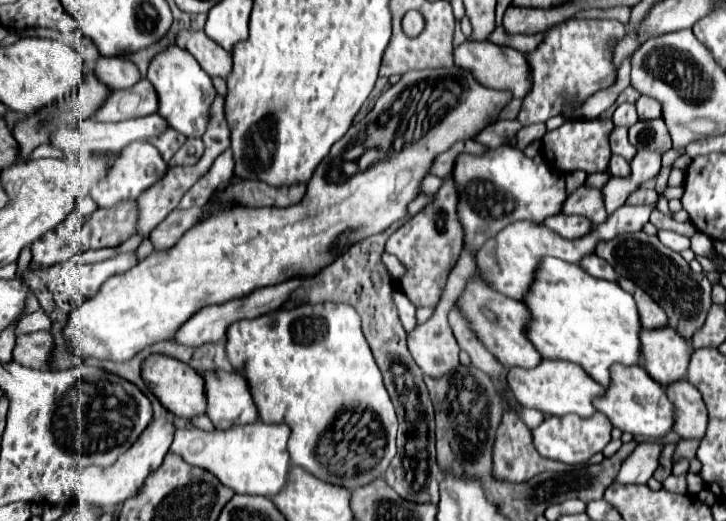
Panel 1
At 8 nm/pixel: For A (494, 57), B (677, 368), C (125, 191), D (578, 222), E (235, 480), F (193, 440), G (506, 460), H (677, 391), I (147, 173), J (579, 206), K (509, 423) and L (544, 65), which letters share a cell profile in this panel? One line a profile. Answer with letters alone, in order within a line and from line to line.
A
B
C I
D
E F
G K
H
J
L

